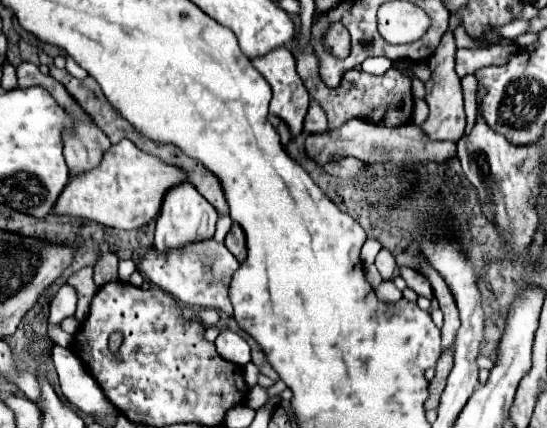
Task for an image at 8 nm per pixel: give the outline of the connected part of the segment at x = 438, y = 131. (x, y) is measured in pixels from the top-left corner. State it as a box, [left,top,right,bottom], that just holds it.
[421,30,465,142]

